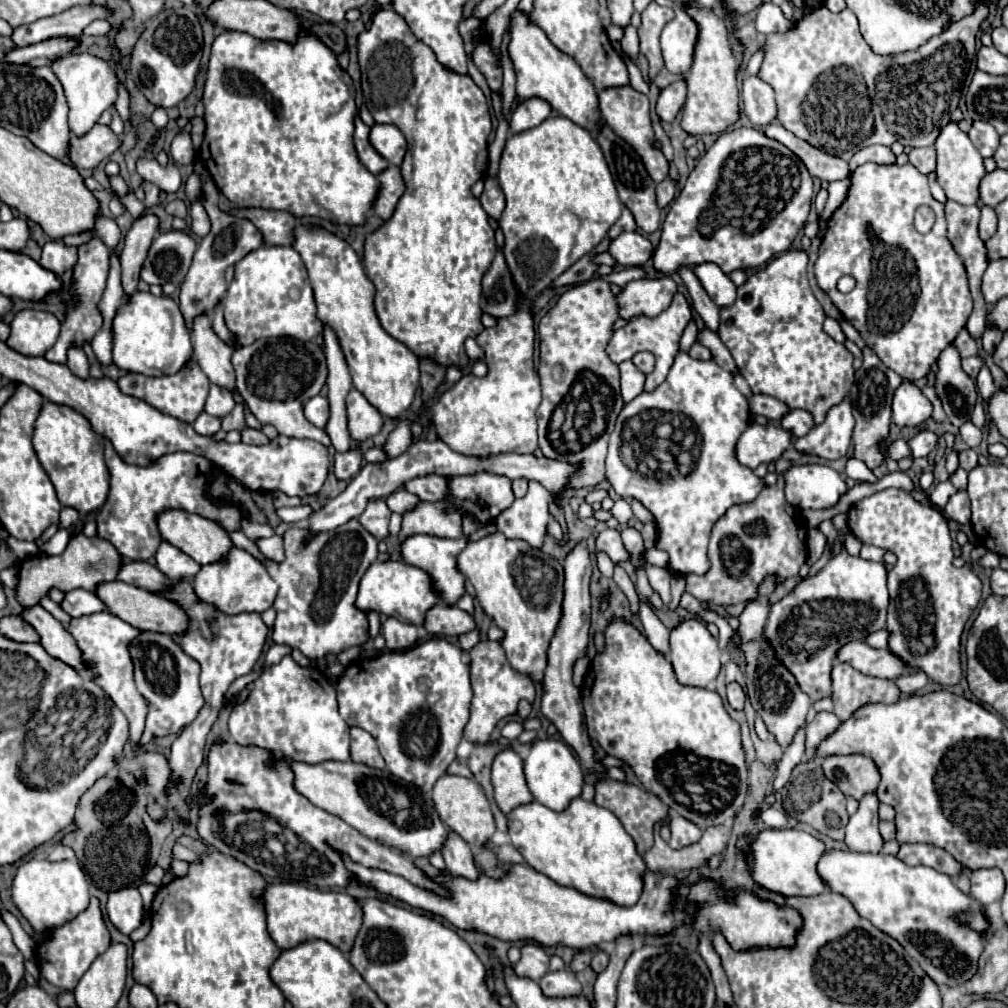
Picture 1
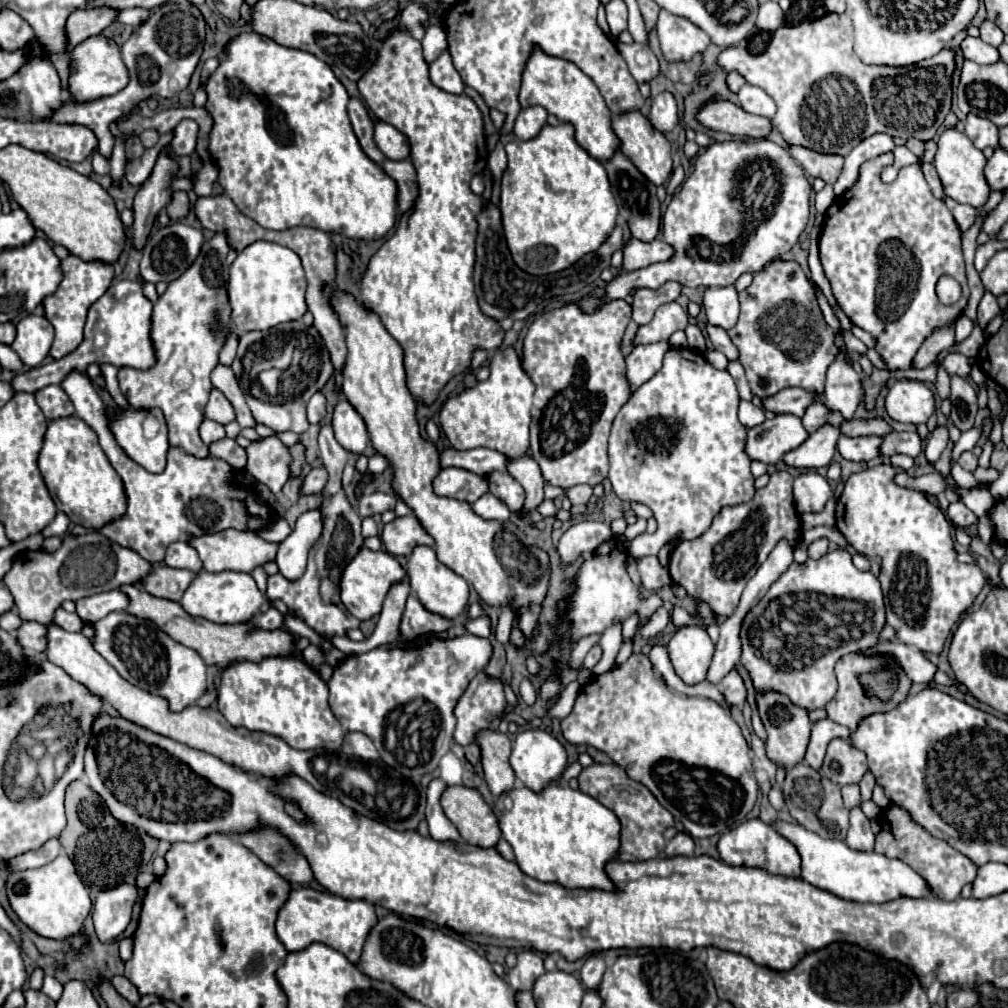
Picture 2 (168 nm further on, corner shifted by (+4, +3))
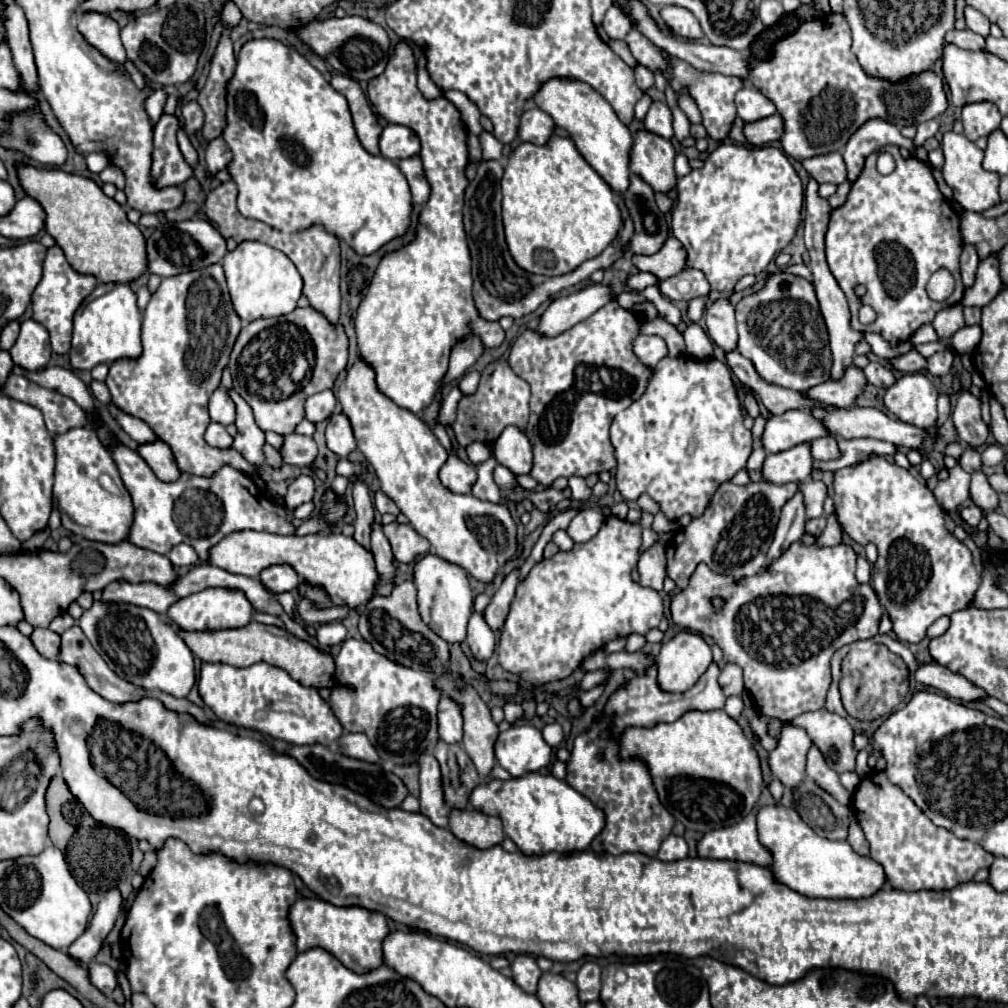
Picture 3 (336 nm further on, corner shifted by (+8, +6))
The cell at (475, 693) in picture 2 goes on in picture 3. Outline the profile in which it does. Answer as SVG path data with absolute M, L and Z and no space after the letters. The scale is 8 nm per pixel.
M442 697L438 705L438 733L446 743L462 741L462 705L450 697Z

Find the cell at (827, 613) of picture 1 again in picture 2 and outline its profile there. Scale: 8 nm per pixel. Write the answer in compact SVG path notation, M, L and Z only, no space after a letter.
M838 548L834 552L828 552L820 560L808 558L804 564L792 562L790 568L770 586L768 594L748 610L740 628L740 662L750 674L756 692L780 692L788 696L794 706L800 706L810 712L816 708L824 708L834 698L838 690L834 664L844 654L876 646L882 628L884 600L878 578L872 572L860 572L852 564L852 556L846 550Z

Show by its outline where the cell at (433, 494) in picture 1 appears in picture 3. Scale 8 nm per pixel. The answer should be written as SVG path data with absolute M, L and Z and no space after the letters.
M450 455L444 467L440 469L440 481L452 493L470 493L476 481L476 469L460 461L456 455Z

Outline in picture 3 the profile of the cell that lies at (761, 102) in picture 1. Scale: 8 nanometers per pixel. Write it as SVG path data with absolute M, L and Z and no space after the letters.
M744 87L736 93L736 107L738 107L738 117L746 123L758 121L762 117L770 117L776 113L774 103L766 95L750 87Z

